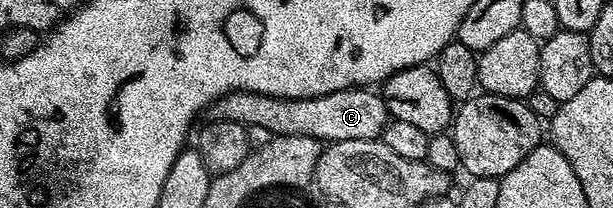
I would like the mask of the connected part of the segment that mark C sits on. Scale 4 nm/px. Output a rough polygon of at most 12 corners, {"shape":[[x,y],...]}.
{"shape":[[347,87],[313,99],[232,91],[210,123],[262,125],[325,144],[380,139],[383,94]]}

